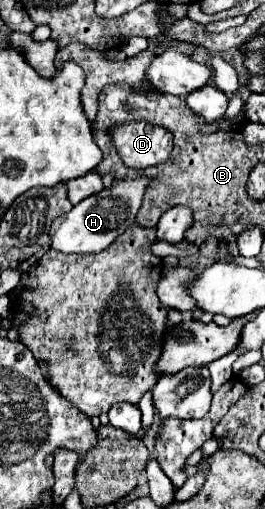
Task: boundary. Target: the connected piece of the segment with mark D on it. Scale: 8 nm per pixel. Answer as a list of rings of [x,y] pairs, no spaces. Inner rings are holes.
[[[125,121],[113,125],[109,135],[123,163],[135,169],[165,163],[173,149],[171,131],[147,121]]]

